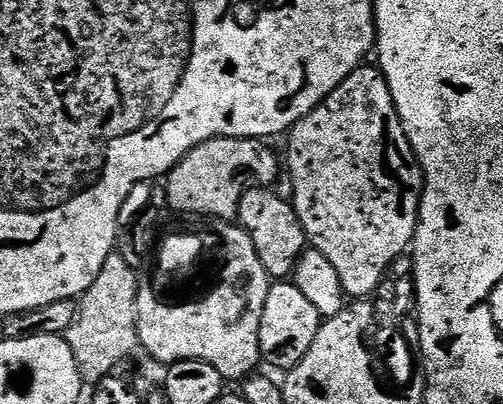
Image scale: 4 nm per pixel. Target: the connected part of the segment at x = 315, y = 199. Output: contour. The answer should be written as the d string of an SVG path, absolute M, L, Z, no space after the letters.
M360 66L354 72L350 72L308 116L298 120L289 129L289 135L286 137L288 140L285 172L286 175L287 172L291 175L290 195L297 210L297 218L301 218L301 226L307 235L308 245L325 254L325 258L329 258L329 262L336 268L337 275L341 278L341 286L351 298L370 297L382 282L383 275L389 270L391 263L410 249L415 238L415 227L419 221L419 203L423 197L423 171L413 154L413 146L409 146L409 138L405 138L405 126L401 126L401 118L393 106L393 94L389 94L389 82L385 82L383 73L378 67L367 67Z

